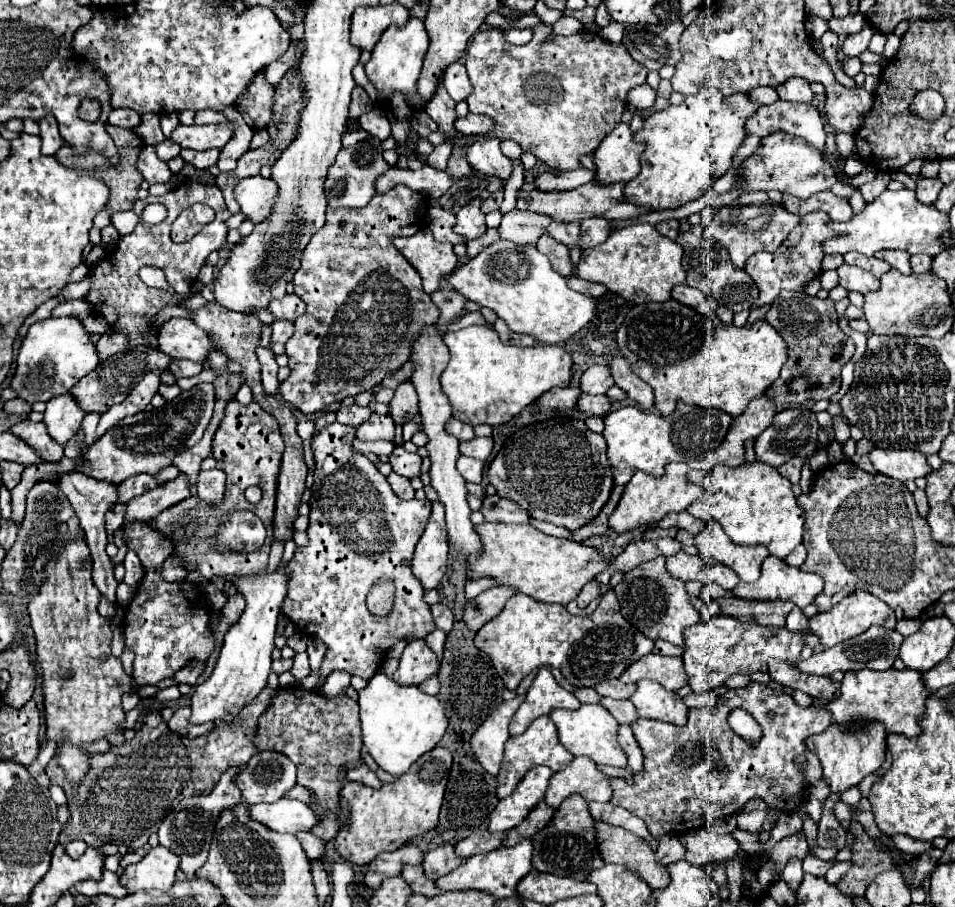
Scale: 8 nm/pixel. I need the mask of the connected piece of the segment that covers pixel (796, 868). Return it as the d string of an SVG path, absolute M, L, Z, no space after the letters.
M790 858L790 862L788 862L786 868L782 870L782 878L788 882L788 886L790 886L792 890L796 890L798 884L802 882L802 876L804 876L804 872L802 872L802 860Z

